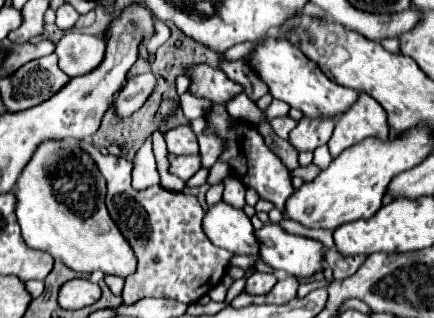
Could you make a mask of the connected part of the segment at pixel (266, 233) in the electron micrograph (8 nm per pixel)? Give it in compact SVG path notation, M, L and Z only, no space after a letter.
M265 224L255 232L261 258L275 270L285 270L291 276L307 278L323 270L323 246L317 240L287 234L277 224Z

